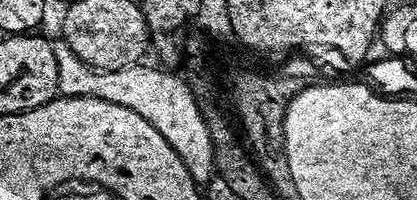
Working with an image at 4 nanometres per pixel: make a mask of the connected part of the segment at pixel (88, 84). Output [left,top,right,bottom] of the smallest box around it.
[52,38,213,184]

